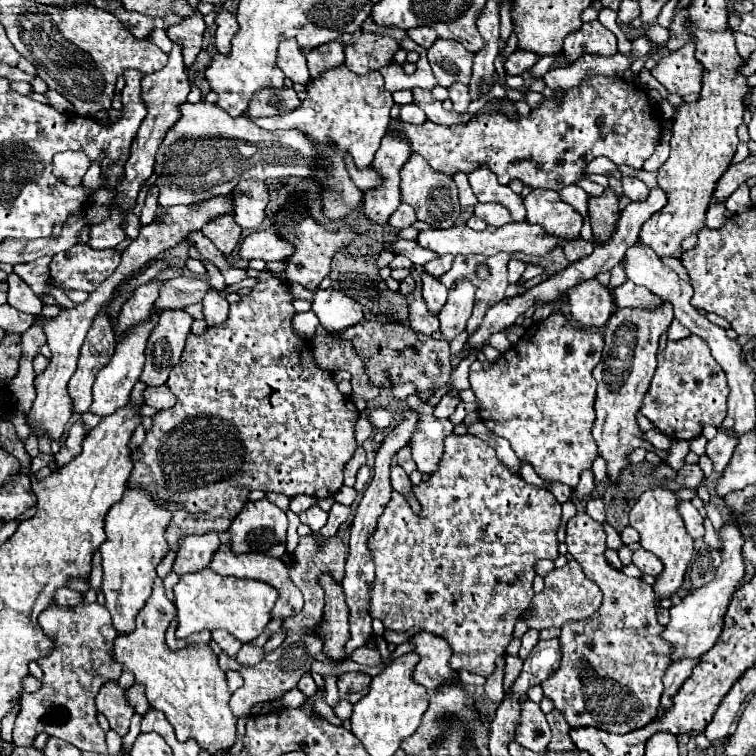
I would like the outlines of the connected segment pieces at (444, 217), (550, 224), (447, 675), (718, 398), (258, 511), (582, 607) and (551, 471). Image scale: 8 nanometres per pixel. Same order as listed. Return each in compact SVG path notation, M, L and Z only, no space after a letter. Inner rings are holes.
M410 155L408 163L400 171L402 183L400 183L400 197L402 203L408 203L414 207L416 217L432 227L448 229L454 227L458 215L460 215L460 203L458 203L458 189L452 177L434 171L424 159L418 159L418 155Z
M532 189L524 197L526 221L544 227L550 235L570 241L580 237L582 217L570 205L560 201L558 193L552 189Z
M416 633L408 639L414 647L412 651L420 655L420 661L414 669L414 681L424 685L428 691L436 691L444 681L454 681L458 675L450 667L450 645L446 639L434 633Z
M690 335L680 341L668 341L666 349L658 353L658 367L642 399L640 413L670 439L690 441L702 435L704 425L718 427L718 423L722 423L726 417L726 399L726 373L714 363L708 343Z
M268 499L260 501L248 501L246 507L236 515L234 523L226 531L230 535L230 549L232 553L262 553L268 557L282 557L286 551L286 529L288 529L288 519L282 509L272 505Z
M570 559L562 569L554 569L544 577L544 591L534 595L530 607L532 615L528 617L528 627L532 629L546 629L546 627L562 627L562 623L572 619L584 619L590 617L602 603L602 591L598 585L594 585L582 571L582 567Z
M552 313L548 319L540 321L536 327L532 327L520 341L516 347L510 347L510 351L502 353L488 371L470 371L470 387L474 391L474 395L478 397L478 403L480 403L480 419L486 423L486 427L490 431L494 431L496 435L504 437L510 441L514 453L518 455L520 461L528 461L532 463L534 471L546 479L546 481L560 481L560 483L566 483L568 487L576 487L578 485L578 479L580 479L580 471L584 469L590 469L592 467L592 461L598 457L598 447L594 443L594 437L592 437L592 425L594 425L594 397L596 397L596 379L592 375L594 367L600 363L600 357L602 357L602 347L604 347L604 339L598 331L586 331L586 329L578 329L574 327L562 313Z

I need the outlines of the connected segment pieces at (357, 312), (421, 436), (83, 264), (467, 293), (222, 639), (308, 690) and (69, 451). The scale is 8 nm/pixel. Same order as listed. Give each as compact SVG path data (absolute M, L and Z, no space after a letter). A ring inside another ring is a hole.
M318 289L312 301L312 311L326 331L342 331L362 321L362 307L348 295L336 289Z
M422 415L416 423L416 431L410 439L412 459L420 473L434 473L438 459L442 457L442 447L446 435L450 435L454 425L448 419L436 419L434 415Z
M74 245L72 249L52 257L50 275L66 289L94 291L108 279L120 263L116 249L92 249L90 245Z
M458 283L458 287L450 291L446 307L442 307L438 315L442 337L448 343L452 343L452 339L464 333L466 321L472 313L472 305L474 305L474 287L470 283Z
M212 631L212 639L222 647L222 651L228 655L228 657L234 657L238 653L238 649L242 647L242 643L238 639L234 639L230 633L226 631Z
M310 673L302 675L302 679L298 681L298 689L300 689L306 697L314 695L314 691L316 691L316 683L314 683L314 679L312 679L312 675L310 675Z
M78 419L78 421L70 427L70 431L68 431L68 439L66 439L64 447L54 455L58 467L62 467L62 463L70 461L74 455L78 455L78 451L82 451L82 441L84 441L84 437L86 437L86 433L84 433L84 421Z

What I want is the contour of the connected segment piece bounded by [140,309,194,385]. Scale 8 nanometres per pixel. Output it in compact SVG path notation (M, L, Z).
M163 310L158 327L154 327L148 347L146 365L140 381L146 385L164 385L170 369L180 361L186 337L191 333L194 319L184 310Z

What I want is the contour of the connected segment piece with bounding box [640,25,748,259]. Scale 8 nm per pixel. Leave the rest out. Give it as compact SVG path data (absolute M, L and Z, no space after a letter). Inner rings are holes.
M694 25L692 29L696 35L696 59L706 69L706 75L702 75L702 95L694 103L682 103L678 111L668 101L660 103L662 115L674 117L670 139L672 151L668 161L658 169L658 187L662 187L666 193L668 203L640 229L640 239L648 243L658 257L668 255L680 259L682 241L696 235L706 225L706 211L714 195L714 183L718 183L718 179L724 175L736 153L736 127L742 123L742 97L748 93L746 77L736 73L742 57L734 45L734 31L698 31Z

